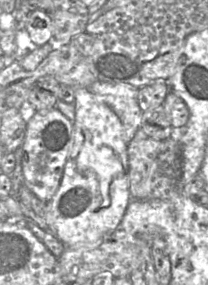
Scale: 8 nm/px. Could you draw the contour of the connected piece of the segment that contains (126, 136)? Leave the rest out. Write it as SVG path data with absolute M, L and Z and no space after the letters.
M96 81L87 89L117 115L123 126L123 139L128 144L142 121L143 111L138 103L139 88L128 83Z

